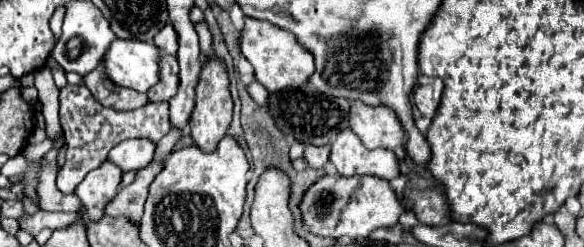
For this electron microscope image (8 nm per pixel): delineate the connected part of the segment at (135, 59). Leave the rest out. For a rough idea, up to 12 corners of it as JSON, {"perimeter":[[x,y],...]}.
{"perimeter":[[116,39],[102,63],[114,85],[158,83],[156,45]]}

